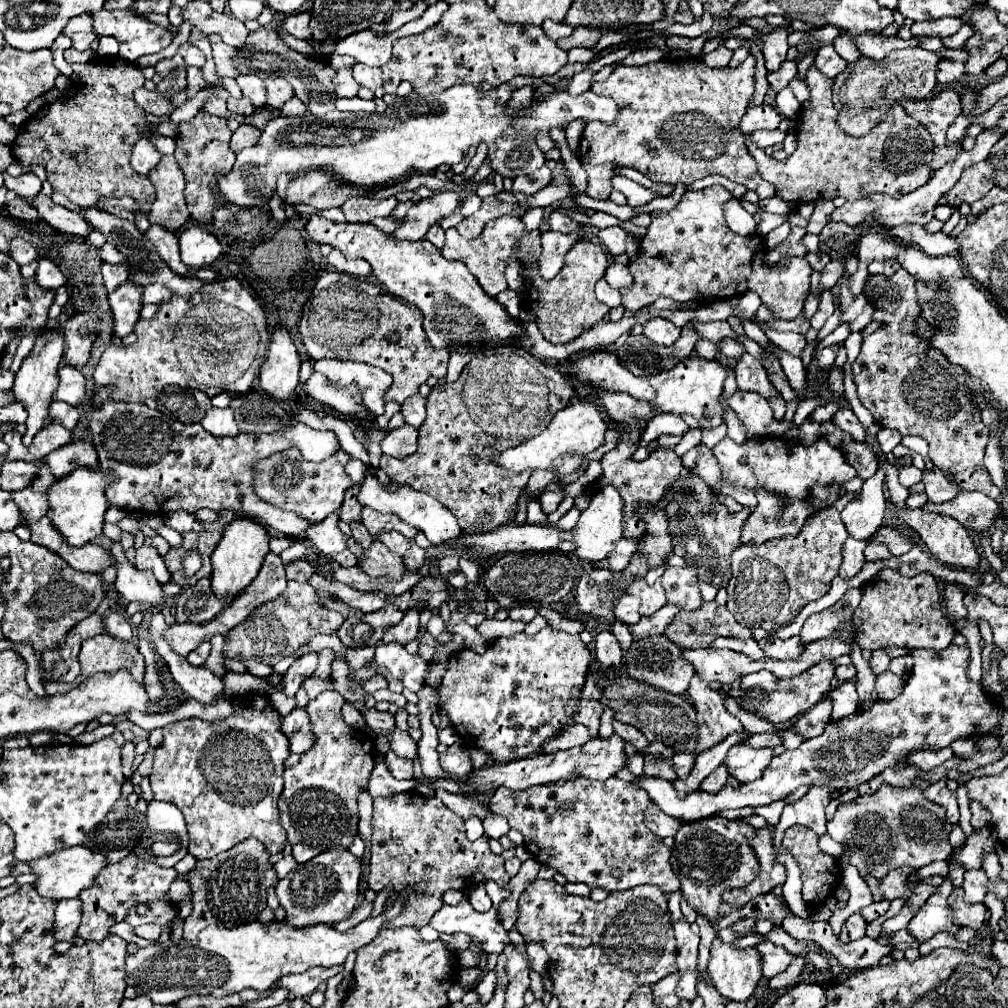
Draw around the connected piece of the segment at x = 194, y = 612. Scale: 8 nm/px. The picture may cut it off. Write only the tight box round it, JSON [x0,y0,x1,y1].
[175,579,227,623]

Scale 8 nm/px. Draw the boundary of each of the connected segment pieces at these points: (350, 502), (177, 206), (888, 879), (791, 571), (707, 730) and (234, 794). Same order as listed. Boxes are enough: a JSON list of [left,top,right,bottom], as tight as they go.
[[339,485,361,523],[147,157,189,231],[879,867,915,901],[727,507,847,635],[689,677,745,755],[149,695,289,859]]

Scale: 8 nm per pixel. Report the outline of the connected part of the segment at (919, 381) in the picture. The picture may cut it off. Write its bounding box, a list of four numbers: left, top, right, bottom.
[851,269,1001,499]

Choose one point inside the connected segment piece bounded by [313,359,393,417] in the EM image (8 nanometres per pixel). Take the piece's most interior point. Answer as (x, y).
(373, 382)

